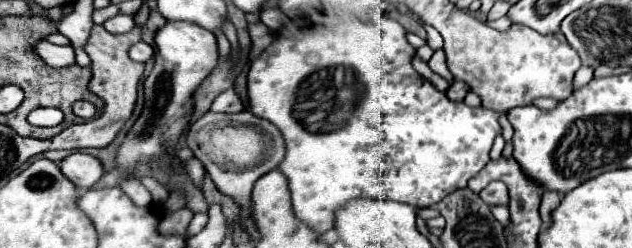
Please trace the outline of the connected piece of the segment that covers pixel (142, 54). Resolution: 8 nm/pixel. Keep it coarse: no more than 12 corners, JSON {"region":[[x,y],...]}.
{"region":[[136,42],[130,48],[130,58],[146,62],[154,50],[146,42]]}

